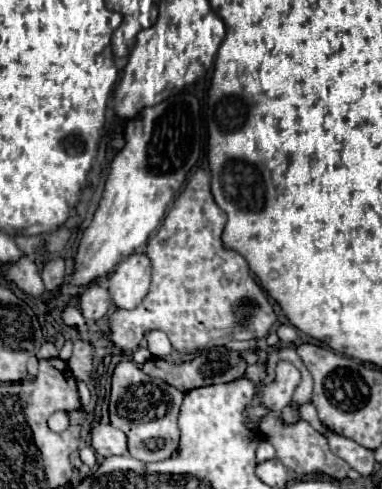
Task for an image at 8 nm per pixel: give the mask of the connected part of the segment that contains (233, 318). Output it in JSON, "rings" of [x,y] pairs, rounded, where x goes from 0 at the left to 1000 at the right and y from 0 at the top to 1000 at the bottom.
{"rings":[[[516,346],[490,370],[484,387],[458,407],[453,423],[427,448],[427,460],[393,485],[398,489],[390,489],[374,509],[395,530],[395,554],[401,554],[385,607],[348,636],[312,632],[291,648],[291,669],[285,669],[291,697],[312,718],[353,718],[369,706],[380,681],[395,673],[427,673],[442,685],[448,706],[474,722],[510,722],[547,710],[573,710],[610,693],[626,697],[683,693],[704,681],[709,665],[720,661],[720,640],[704,616],[694,611],[688,591],[662,571],[641,530],[615,513],[584,509],[579,476],[589,452],[594,440],[568,423],[547,391],[547,358],[531,346]]]}

